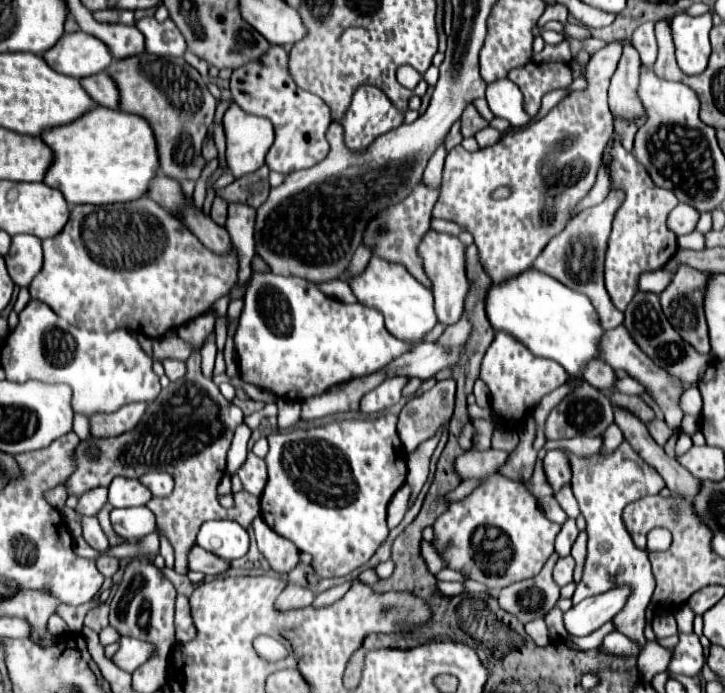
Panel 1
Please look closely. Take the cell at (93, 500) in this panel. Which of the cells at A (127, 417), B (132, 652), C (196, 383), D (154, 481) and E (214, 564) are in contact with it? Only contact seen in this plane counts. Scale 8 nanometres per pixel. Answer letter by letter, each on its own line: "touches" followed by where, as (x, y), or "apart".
A: apart
B: apart
C: touches (93, 488)
D: apart
E: apart

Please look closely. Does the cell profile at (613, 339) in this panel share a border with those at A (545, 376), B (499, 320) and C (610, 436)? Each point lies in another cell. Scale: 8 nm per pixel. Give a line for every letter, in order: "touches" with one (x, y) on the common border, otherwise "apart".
A: apart
B: touches (600, 345)
C: apart

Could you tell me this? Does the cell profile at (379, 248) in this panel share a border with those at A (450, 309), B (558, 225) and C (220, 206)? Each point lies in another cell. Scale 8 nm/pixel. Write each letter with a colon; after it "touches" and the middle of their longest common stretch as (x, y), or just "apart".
A: touches (421, 259)
B: touches (436, 201)
C: apart

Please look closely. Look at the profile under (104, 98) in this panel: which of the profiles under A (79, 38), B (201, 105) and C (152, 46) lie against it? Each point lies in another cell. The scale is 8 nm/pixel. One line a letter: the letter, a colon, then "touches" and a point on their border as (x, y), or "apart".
A: touches (92, 74)
B: touches (116, 87)
C: apart

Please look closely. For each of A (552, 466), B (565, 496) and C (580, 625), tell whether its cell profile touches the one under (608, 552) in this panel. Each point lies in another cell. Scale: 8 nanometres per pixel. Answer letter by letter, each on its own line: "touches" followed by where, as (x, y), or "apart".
A: touches (569, 465)
B: touches (575, 498)
C: touches (607, 591)

